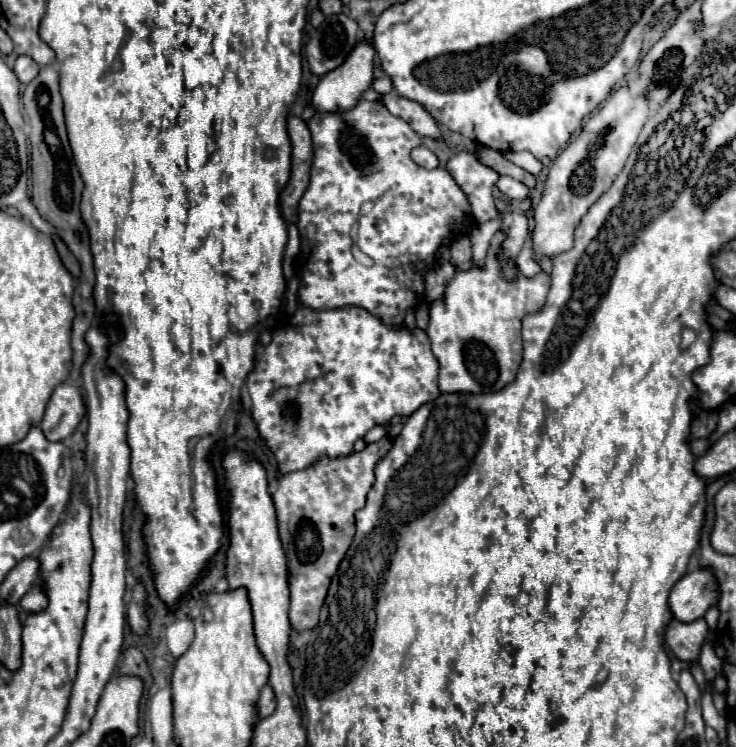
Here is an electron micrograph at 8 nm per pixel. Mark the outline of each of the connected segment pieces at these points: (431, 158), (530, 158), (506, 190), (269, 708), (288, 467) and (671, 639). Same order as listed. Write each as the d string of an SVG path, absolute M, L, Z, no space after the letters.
M420 145L420 147L416 147L416 149L412 151L412 159L414 159L420 167L424 167L424 169L434 169L434 167L438 167L436 155L434 155L430 149L426 149L424 145Z
M508 151L508 153L504 153L504 157L508 159L508 161L512 161L512 163L516 163L518 167L522 167L522 169L526 169L528 173L532 173L534 177L538 177L540 175L540 171L542 171L542 163L534 157L534 155L530 155L530 153L514 153L514 151Z
M500 177L500 179L496 181L496 187L498 187L508 199L516 199L516 201L522 201L522 199L526 199L526 197L530 195L530 189L528 189L524 183L520 183L520 181L512 179L512 177Z
M266 685L260 693L260 699L258 699L258 715L260 717L268 717L272 715L276 709L276 699L274 699L274 691L270 685Z
M302 303L282 326L274 331L270 345L258 351L254 369L246 379L252 397L252 417L274 451L280 473L306 469L324 455L350 455L354 441L364 437L374 425L386 425L396 415L412 415L420 405L440 395L438 359L430 349L426 331L418 327L408 329L404 323L388 327L380 317L354 305L310 309Z
M672 619L672 623L666 629L666 645L682 661L696 661L706 637L708 625L704 619L696 619L692 623Z

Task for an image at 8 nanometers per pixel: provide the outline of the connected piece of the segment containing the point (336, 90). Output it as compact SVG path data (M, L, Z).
M362 39L362 43L358 43L358 47L354 47L354 51L350 53L350 59L346 59L346 63L342 67L326 73L320 79L320 83L312 95L312 107L316 111L348 111L348 109L352 109L358 103L358 99L362 97L362 93L366 89L370 89L370 85L372 85L374 55L376 55L374 47L366 39Z

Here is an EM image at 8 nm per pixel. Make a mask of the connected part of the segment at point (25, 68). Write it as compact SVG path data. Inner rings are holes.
M20 55L18 59L16 59L16 65L14 65L14 73L16 73L16 77L20 79L20 83L30 83L36 75L38 75L38 71L40 71L40 65L38 63L34 63L34 59L30 59L30 57L26 57L26 55Z

